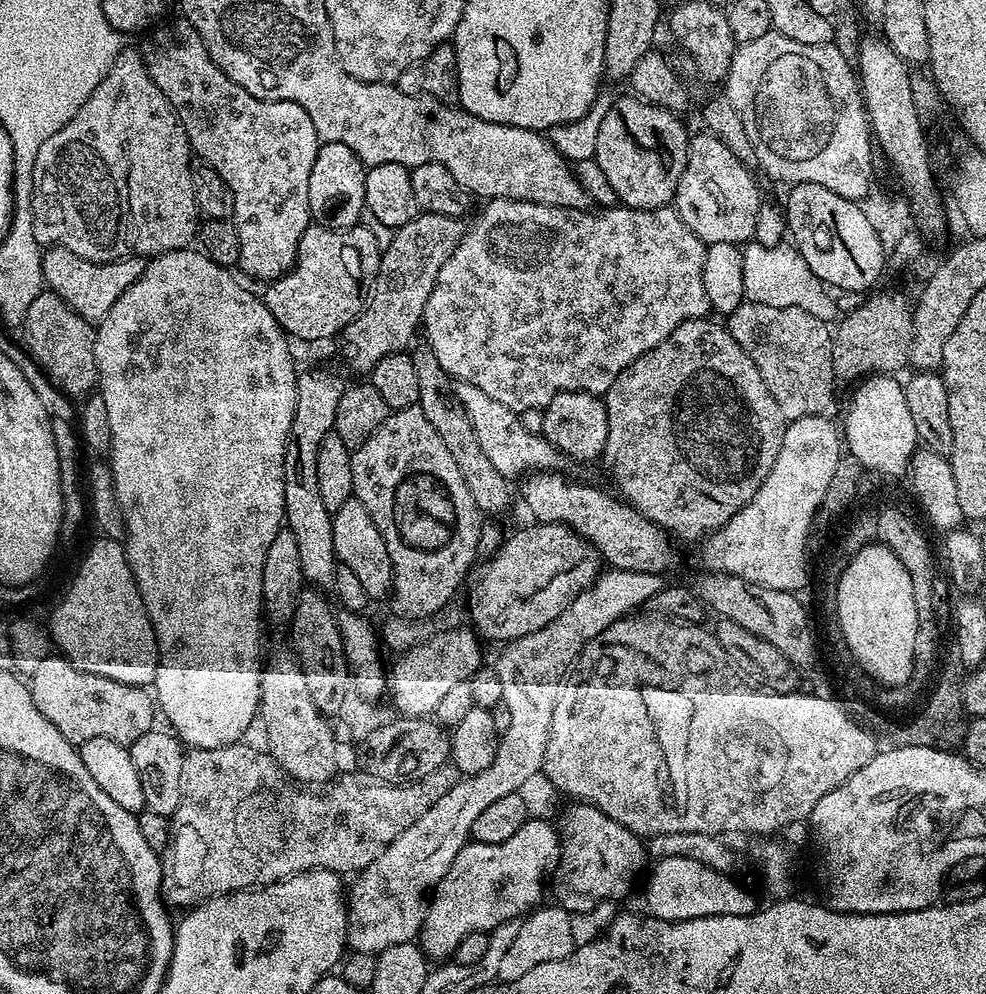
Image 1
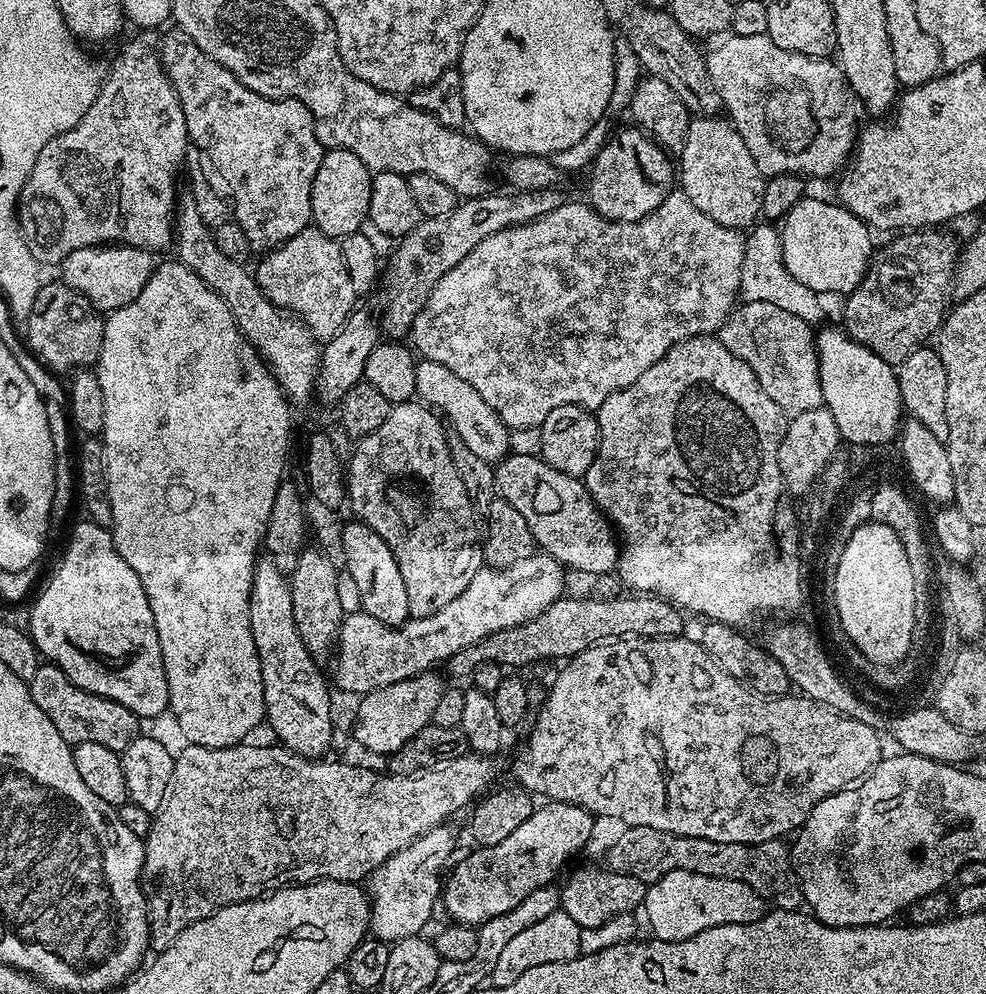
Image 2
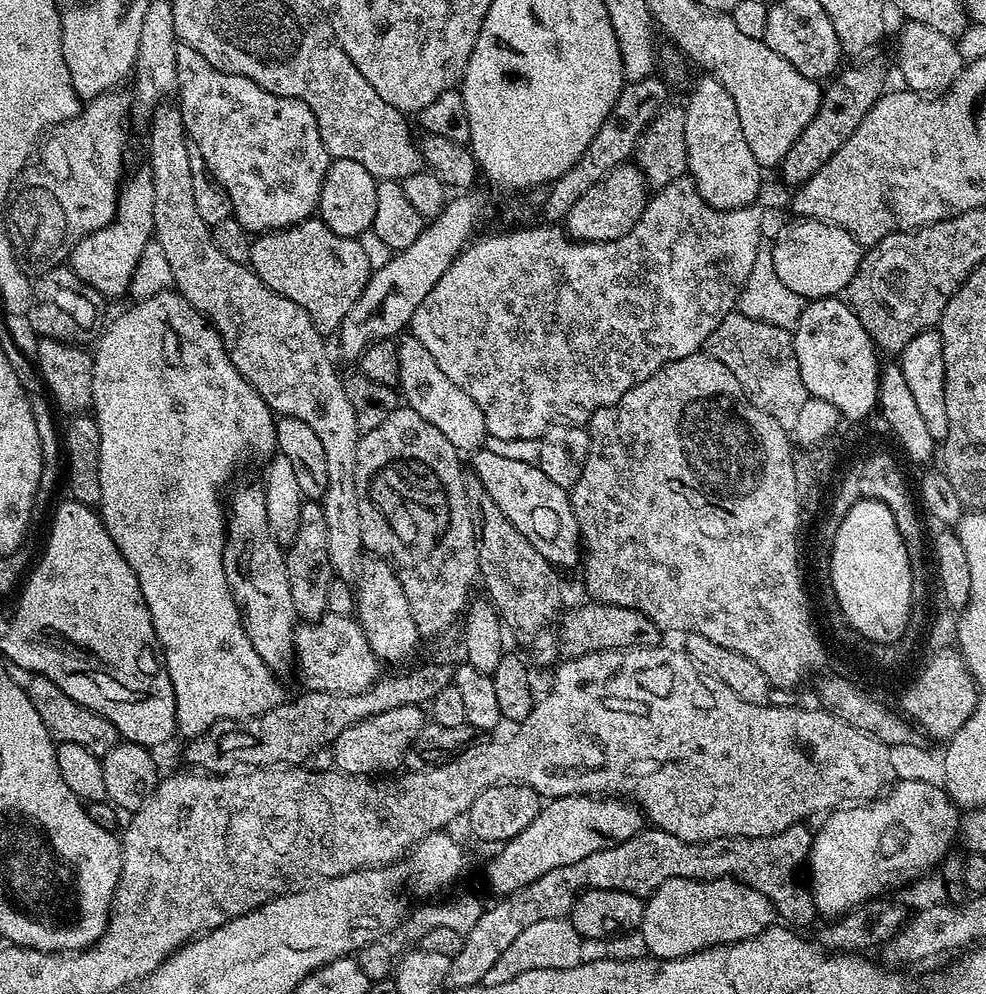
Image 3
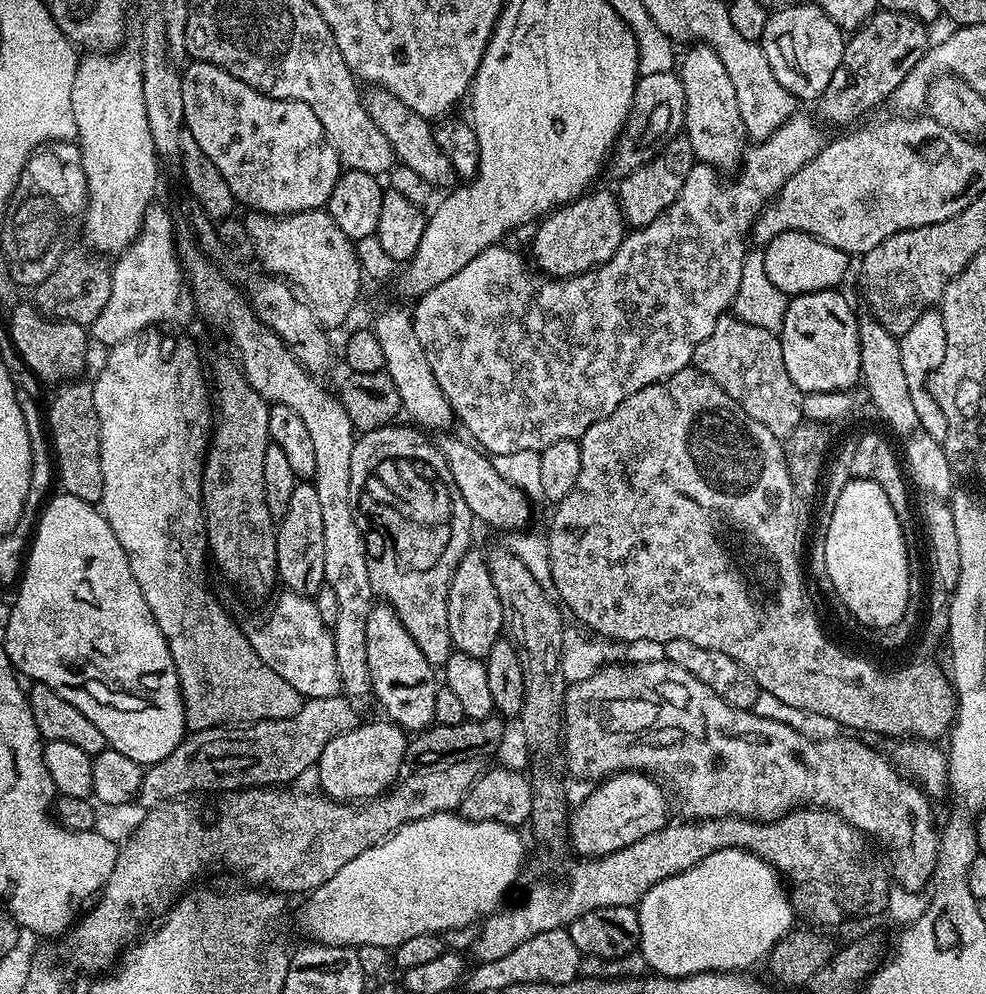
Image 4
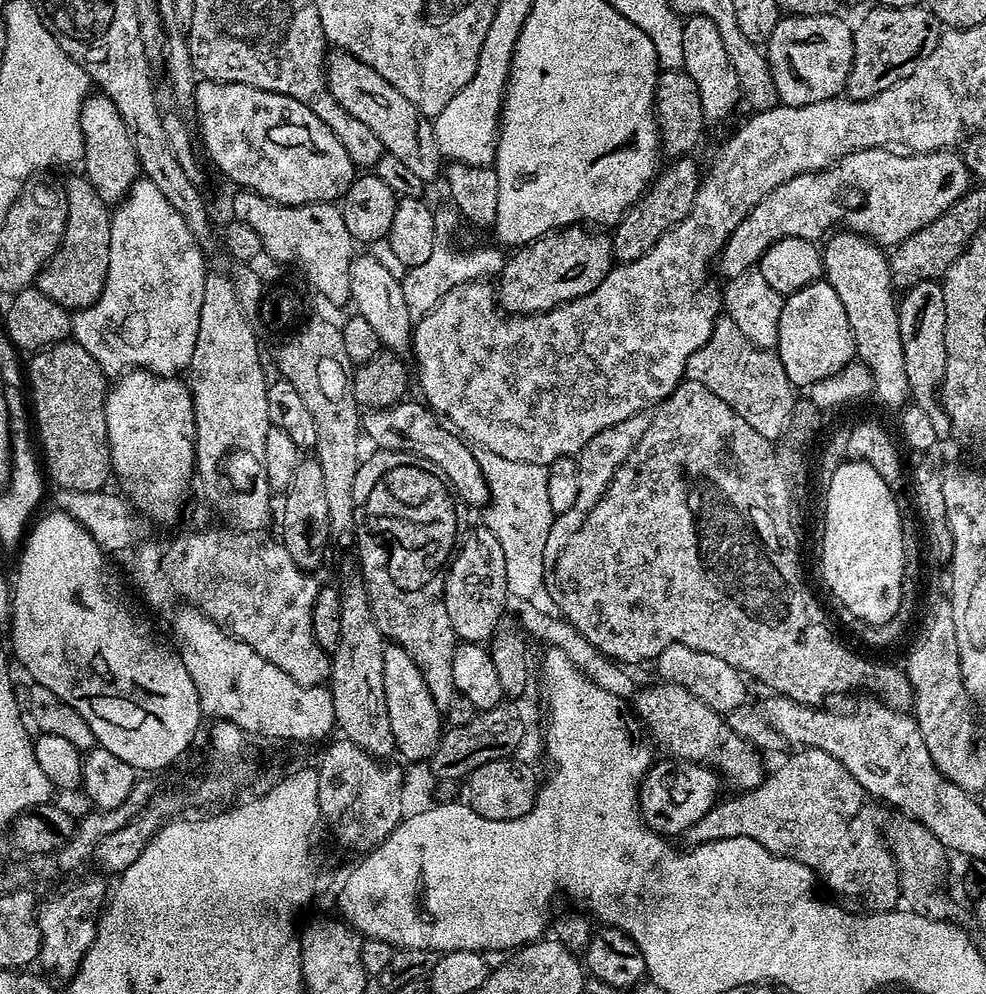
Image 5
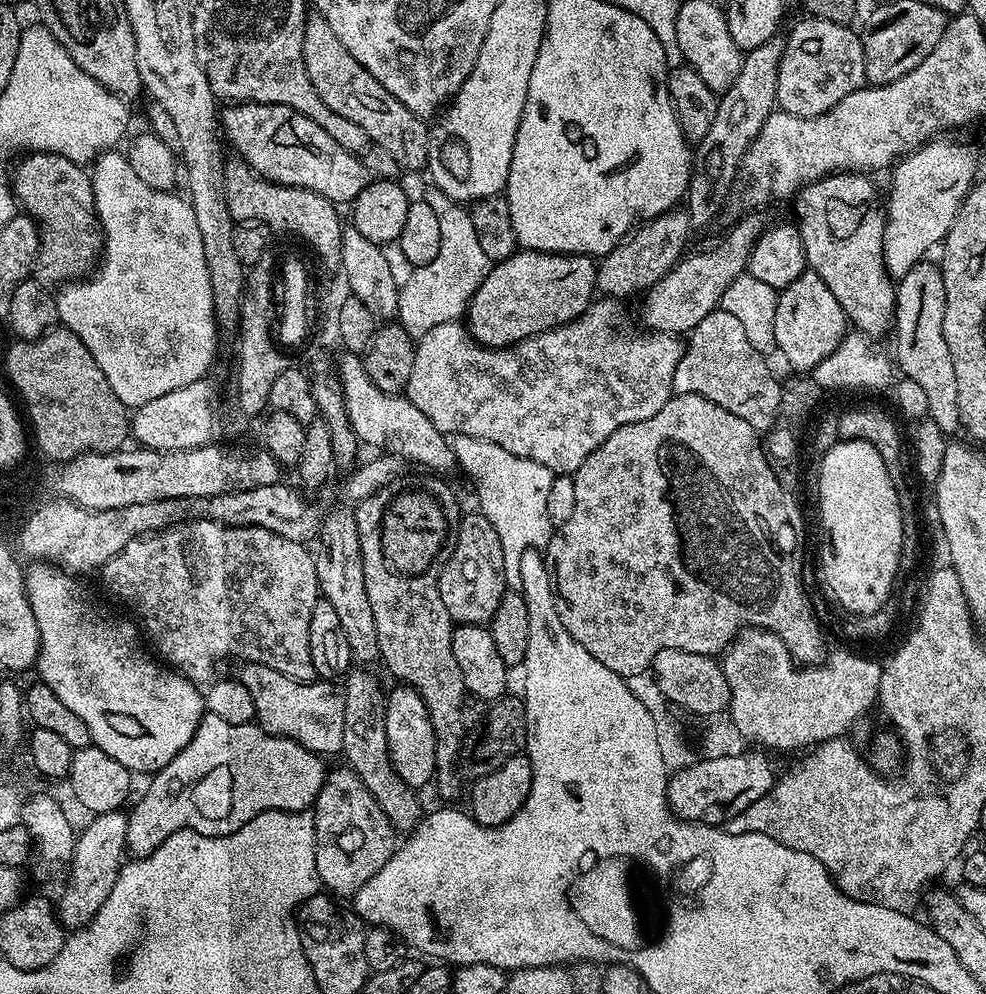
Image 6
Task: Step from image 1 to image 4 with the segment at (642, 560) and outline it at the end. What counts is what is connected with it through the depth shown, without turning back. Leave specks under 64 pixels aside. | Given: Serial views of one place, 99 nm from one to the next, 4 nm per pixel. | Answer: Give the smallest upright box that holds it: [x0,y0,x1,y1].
[436,435,532,529]

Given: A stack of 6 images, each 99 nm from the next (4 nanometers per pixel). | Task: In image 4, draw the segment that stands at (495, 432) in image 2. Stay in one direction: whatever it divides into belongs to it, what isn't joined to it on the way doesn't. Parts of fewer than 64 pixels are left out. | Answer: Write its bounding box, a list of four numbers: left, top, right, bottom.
[372,304,456,431]

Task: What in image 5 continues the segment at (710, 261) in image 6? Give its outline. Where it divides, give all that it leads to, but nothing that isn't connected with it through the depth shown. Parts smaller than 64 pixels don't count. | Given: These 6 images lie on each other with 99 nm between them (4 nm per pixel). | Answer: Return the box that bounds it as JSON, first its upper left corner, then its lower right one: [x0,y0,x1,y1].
[718,147,970,278]

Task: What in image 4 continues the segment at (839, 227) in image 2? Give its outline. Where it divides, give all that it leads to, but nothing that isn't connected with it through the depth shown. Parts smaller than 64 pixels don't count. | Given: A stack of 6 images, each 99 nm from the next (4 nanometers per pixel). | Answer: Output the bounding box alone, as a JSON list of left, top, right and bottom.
[763,232,849,296]

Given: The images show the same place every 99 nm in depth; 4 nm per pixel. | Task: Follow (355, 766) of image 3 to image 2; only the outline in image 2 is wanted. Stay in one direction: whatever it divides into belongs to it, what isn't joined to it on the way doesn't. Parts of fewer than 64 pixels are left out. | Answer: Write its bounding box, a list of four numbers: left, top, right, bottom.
[356,670,446,752]

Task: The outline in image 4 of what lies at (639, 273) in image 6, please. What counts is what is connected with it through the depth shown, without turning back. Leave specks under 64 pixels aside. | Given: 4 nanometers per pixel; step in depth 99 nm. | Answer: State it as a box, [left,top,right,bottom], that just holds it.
[618,134,698,229]

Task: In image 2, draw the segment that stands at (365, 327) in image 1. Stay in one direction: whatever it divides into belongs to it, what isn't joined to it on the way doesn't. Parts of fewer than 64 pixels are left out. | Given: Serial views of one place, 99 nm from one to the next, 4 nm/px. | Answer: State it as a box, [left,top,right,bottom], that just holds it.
[382,188,566,342]

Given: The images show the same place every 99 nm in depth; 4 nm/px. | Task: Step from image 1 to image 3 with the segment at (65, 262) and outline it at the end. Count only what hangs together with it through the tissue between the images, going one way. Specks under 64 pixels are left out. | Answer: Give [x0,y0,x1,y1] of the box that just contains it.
[67,170,154,298]

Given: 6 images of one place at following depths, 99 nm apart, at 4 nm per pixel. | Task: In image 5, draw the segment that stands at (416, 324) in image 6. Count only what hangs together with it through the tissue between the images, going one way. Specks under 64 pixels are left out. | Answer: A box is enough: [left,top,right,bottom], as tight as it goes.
[403,207,505,320]

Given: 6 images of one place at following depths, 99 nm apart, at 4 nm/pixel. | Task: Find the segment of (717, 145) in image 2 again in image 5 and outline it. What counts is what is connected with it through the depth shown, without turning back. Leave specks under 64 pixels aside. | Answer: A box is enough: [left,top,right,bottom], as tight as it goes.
[682,16,742,125]

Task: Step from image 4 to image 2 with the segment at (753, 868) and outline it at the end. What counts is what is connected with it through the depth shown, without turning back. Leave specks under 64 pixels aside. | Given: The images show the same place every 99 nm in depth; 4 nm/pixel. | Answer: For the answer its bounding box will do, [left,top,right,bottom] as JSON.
[642,870,766,942]

